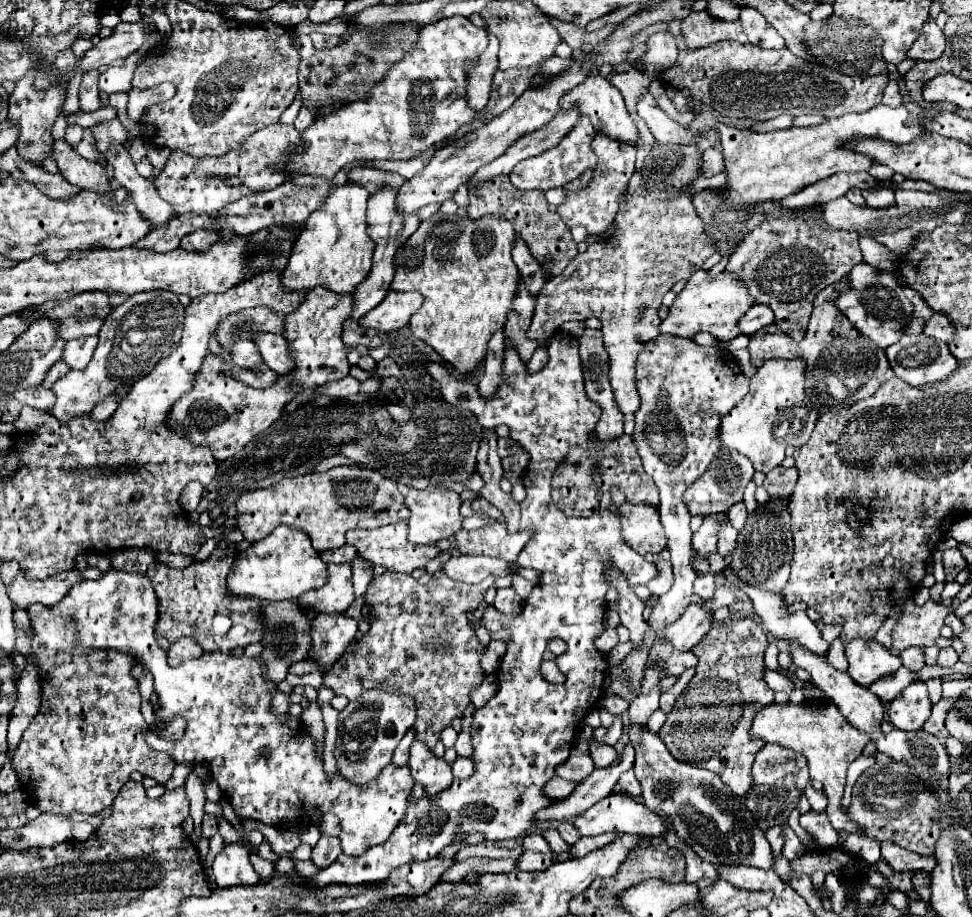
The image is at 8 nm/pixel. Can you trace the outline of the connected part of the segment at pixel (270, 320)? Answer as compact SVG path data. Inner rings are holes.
M253 307L249 311L237 311L221 321L215 329L215 339L219 345L231 353L235 339L255 341L261 333L285 333L285 319L273 313L269 307Z

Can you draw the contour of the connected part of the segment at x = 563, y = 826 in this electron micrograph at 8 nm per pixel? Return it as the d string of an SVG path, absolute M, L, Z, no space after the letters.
M563 821L563 823L559 823L559 827L557 827L557 831L559 831L559 835L569 843L569 845L573 845L581 835L577 833L577 829L569 823L569 821Z

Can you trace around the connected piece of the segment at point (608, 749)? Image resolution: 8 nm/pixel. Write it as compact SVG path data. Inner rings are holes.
M593 741L591 747L589 747L589 755L591 755L595 767L601 769L601 767L609 767L615 761L617 751L615 751L613 745L605 745L605 743L595 743Z

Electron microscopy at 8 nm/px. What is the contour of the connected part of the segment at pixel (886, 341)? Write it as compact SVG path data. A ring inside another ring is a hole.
M859 263L851 269L849 283L843 289L843 293L845 295L839 295L835 299L835 305L861 335L869 337L881 349L885 349L901 339L903 327L911 319L913 305L905 297L903 289L899 287L895 275L891 271L879 271L867 263Z

